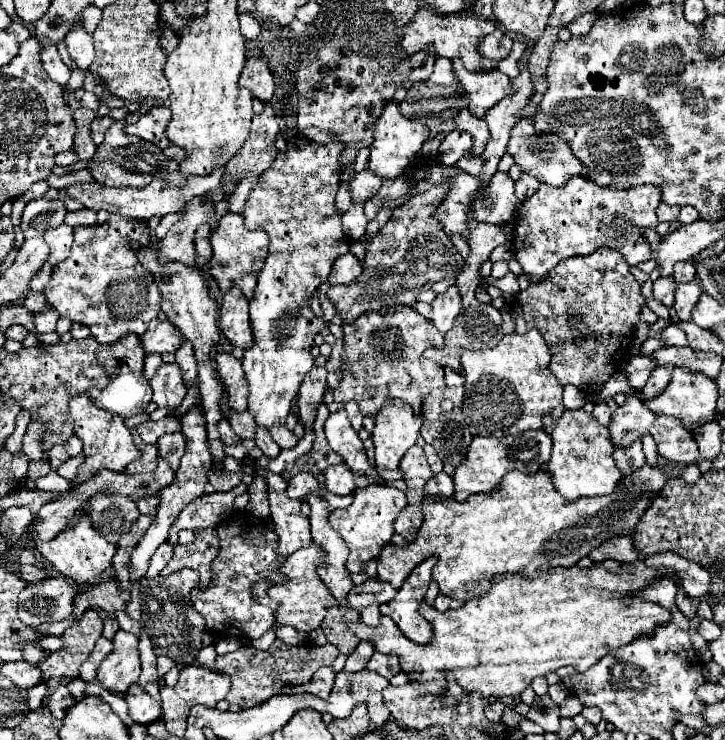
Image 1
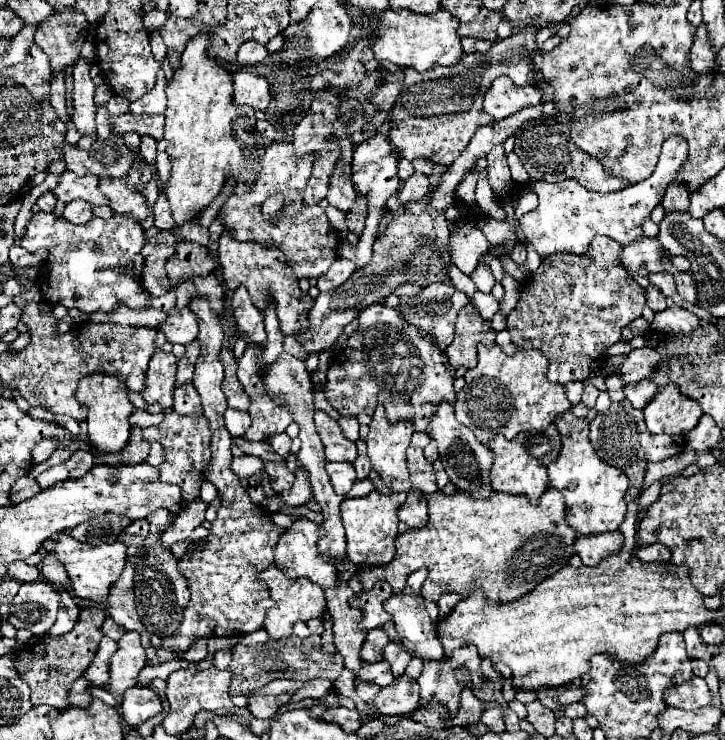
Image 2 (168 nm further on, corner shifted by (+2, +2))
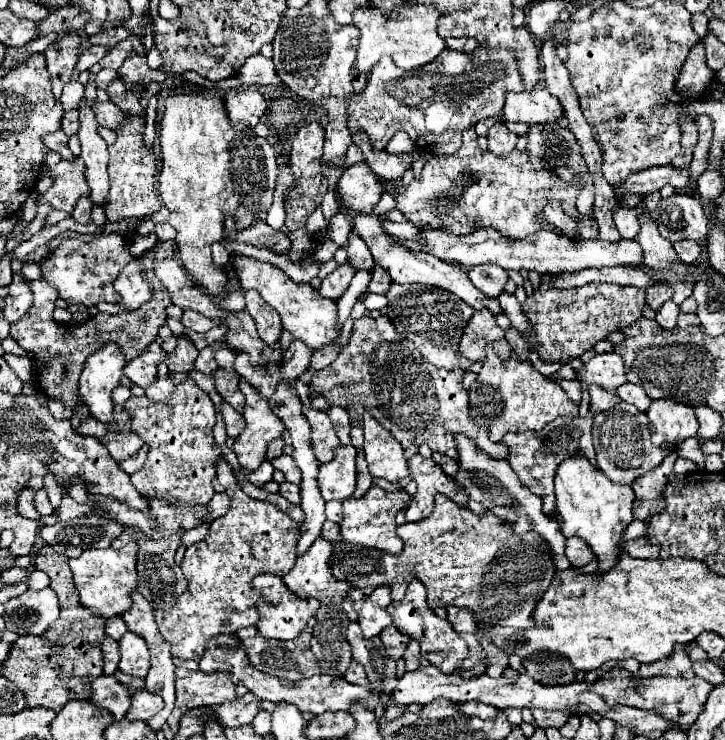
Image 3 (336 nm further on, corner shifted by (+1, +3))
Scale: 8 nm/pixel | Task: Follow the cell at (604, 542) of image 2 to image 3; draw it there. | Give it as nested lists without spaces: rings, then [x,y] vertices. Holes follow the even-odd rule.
[[[568,538],[566,540],[566,556],[574,568],[584,568],[590,560],[594,560],[594,552],[590,546],[582,542],[582,538]]]

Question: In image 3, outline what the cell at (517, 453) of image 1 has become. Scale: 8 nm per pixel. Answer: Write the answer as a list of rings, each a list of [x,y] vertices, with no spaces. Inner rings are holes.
[[[588,414],[586,418],[556,418],[554,422],[548,422],[540,432],[520,432],[520,434],[506,434],[502,440],[508,446],[508,462],[510,468],[518,474],[518,480],[522,482],[522,486],[526,486],[532,494],[542,498],[542,508],[544,514],[552,514],[556,508],[556,496],[554,496],[554,474],[560,462],[564,462],[566,458],[570,458],[574,454],[574,450],[582,450],[586,454],[586,458],[590,458],[592,464],[596,464],[594,460],[594,446],[592,446],[592,414]]]

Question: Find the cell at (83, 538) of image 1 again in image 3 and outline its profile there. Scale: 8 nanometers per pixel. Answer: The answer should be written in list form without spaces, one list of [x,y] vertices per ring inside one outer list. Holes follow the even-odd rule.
[[[136,542],[134,546],[116,550],[116,548],[104,548],[104,550],[84,550],[78,558],[70,558],[70,570],[74,574],[74,584],[80,592],[80,602],[88,606],[94,614],[100,614],[102,618],[118,616],[126,610],[130,610],[132,600],[130,592],[136,590]]]

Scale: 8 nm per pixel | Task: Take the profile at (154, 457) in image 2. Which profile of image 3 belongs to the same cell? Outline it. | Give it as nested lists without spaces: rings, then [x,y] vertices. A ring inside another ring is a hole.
[[[144,444],[142,448],[132,457],[124,462],[120,462],[118,466],[124,470],[124,472],[128,472],[128,474],[134,474],[138,468],[142,468],[144,466],[144,462],[146,462],[148,457],[149,446]]]

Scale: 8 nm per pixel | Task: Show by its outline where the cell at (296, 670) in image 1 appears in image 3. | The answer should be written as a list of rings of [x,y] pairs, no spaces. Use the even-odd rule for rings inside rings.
[[[302,632],[302,634],[298,634],[298,638],[288,640],[288,642],[268,640],[268,638],[262,638],[262,636],[254,636],[254,638],[242,640],[242,648],[246,650],[246,654],[248,654],[248,658],[250,658],[250,664],[252,664],[254,668],[262,670],[264,674],[276,676],[276,678],[280,678],[280,680],[296,682],[296,680],[310,678],[310,676],[314,676],[314,674],[330,674],[330,676],[336,676],[334,670],[326,670],[326,668],[318,666],[318,660],[314,658],[314,652],[312,652],[312,648],[310,648],[310,638],[312,638],[310,632]]]

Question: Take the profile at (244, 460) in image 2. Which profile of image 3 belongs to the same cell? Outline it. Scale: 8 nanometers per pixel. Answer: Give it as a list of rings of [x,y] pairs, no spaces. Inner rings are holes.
[[[264,460],[256,470],[252,470],[252,472],[248,472],[246,474],[246,478],[248,478],[248,482],[252,482],[254,486],[262,486],[262,484],[266,484],[266,482],[270,482],[272,480],[272,472],[274,472],[274,468],[272,468],[272,464],[268,462],[268,460]]]

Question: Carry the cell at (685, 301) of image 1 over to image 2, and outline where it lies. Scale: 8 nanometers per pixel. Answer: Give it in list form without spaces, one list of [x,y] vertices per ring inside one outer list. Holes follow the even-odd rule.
[[[663,271],[663,273],[647,273],[647,281],[649,281],[651,285],[657,285],[667,299],[671,299],[671,297],[677,295],[675,283],[673,283],[673,275],[669,275],[669,273],[665,273],[665,271]]]

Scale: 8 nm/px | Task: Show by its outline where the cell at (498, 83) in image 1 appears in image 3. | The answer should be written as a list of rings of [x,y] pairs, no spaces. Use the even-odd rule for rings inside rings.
[[[534,88],[530,92],[506,92],[504,120],[524,122],[524,124],[544,124],[558,120],[564,114],[558,98],[554,98],[546,88]]]

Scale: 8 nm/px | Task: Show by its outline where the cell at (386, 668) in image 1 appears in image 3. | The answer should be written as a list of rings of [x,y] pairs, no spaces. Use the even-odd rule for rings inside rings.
[[[408,642],[406,650],[404,650],[404,662],[406,662],[406,670],[416,670],[420,666],[420,646],[414,642]]]

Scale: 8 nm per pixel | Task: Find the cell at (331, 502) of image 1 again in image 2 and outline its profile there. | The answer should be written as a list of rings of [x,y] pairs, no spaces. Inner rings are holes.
[[[363,479],[363,481],[357,481],[357,483],[353,485],[353,489],[349,491],[347,497],[365,497],[365,495],[369,495],[371,491],[375,491],[373,481],[371,481],[371,479]]]

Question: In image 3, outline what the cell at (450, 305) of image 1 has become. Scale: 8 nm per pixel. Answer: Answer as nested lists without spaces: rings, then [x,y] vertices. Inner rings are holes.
[[[392,284],[388,294],[388,306],[386,306],[386,316],[394,322],[396,330],[412,340],[416,344],[416,348],[420,350],[420,354],[430,360],[434,366],[452,370],[452,368],[462,368],[466,370],[472,362],[468,358],[462,358],[462,354],[458,352],[458,342],[460,336],[464,332],[466,322],[470,320],[470,316],[474,314],[474,310],[462,302],[456,294],[450,294],[446,290],[438,290],[438,288],[430,288],[430,286],[400,286],[400,284]]]

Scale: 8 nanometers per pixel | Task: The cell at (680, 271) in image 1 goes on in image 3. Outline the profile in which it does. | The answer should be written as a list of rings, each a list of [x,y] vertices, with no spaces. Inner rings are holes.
[[[682,240],[682,242],[676,242],[674,244],[674,250],[678,254],[678,258],[686,264],[694,264],[700,260],[702,256],[702,246],[698,242],[692,242],[692,240]]]

